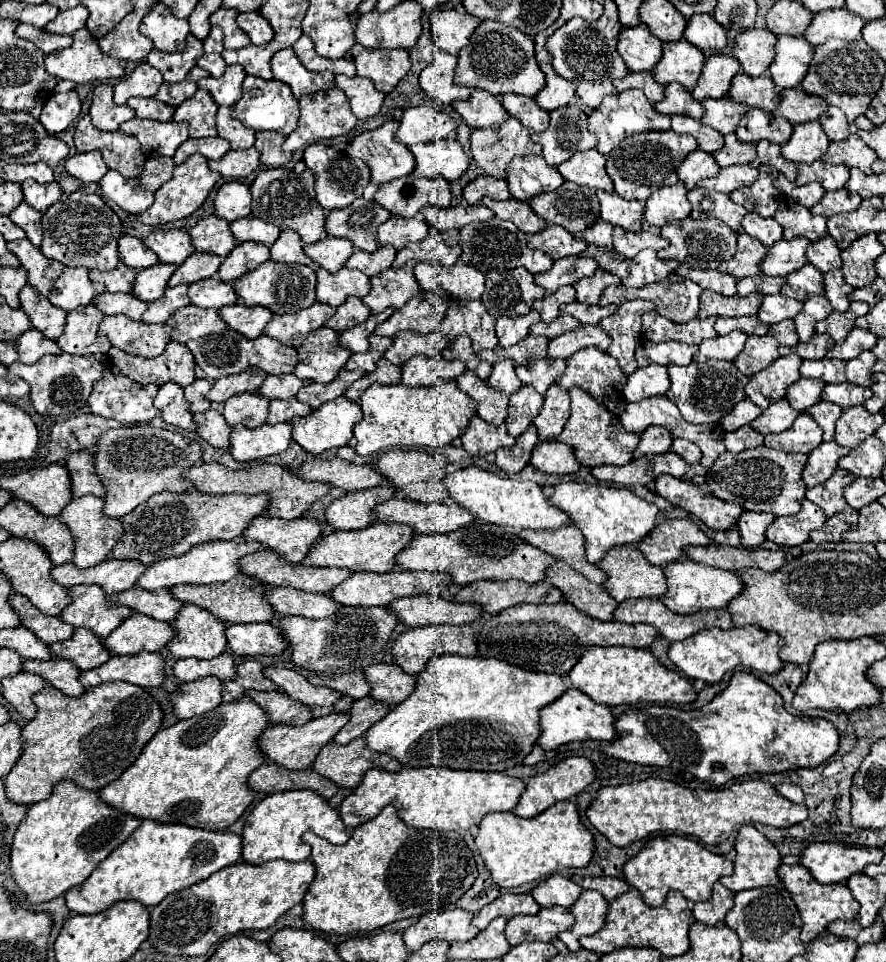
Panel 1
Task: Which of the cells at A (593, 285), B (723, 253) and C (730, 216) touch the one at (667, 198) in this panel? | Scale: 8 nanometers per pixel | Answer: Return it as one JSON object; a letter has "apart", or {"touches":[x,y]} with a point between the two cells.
{"A":"apart","B":{"touches":[673,220]},"C":{"touches":[689,202]}}

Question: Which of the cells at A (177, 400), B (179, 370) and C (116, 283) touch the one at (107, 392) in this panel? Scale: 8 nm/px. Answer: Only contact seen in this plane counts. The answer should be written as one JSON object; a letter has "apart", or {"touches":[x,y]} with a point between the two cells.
{"A":{"touches":[153,401]},"B":{"touches":[132,379]},"C":"apart"}

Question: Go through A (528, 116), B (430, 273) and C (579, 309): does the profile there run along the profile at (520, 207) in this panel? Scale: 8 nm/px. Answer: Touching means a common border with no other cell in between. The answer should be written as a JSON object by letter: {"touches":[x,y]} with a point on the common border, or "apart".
{"A":"apart","B":"apart","C":"apart"}

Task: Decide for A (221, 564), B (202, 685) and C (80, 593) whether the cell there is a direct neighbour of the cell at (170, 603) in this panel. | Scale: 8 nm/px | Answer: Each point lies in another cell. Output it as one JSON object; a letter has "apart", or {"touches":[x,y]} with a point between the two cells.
{"A":{"touches":[151,590]},"B":"apart","C":{"touches":[120,604]}}

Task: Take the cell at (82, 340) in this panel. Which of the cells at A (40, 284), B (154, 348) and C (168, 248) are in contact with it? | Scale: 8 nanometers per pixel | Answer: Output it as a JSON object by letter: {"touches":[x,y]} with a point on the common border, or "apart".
{"A":"apart","B":{"touches":[103,332]},"C":"apart"}

